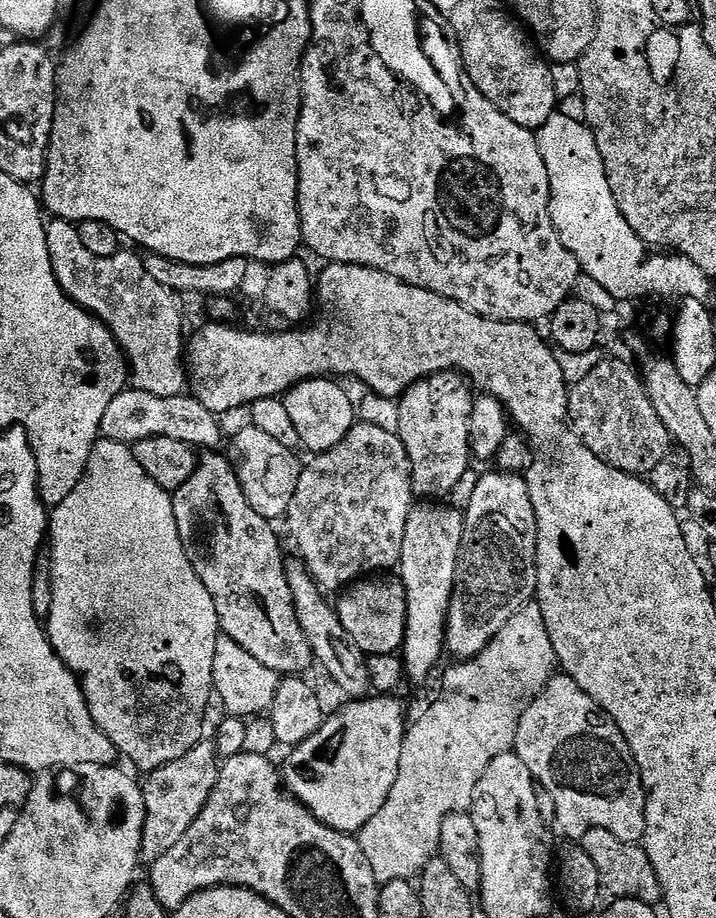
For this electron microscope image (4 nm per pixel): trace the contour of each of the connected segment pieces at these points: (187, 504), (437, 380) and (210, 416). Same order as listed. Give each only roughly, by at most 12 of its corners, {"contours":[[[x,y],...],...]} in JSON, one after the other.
{"contours":[[[231,461],[172,496],[223,635],[259,667],[296,634],[275,527]],[[440,374],[398,400],[420,498],[454,491],[473,459],[473,405]],[[121,391],[105,437],[212,450],[217,413],[191,395]]]}

